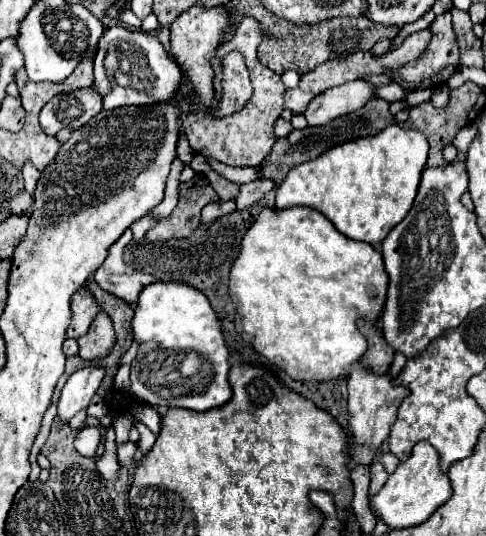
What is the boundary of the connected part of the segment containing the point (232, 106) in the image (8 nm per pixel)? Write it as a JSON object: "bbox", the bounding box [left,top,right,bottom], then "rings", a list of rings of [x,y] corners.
{"bbox":[210,53,253,119],"rings":[[[228,53],[222,59],[222,97],[218,105],[210,111],[212,117],[222,119],[244,109],[253,94],[249,73],[240,53]]]}

